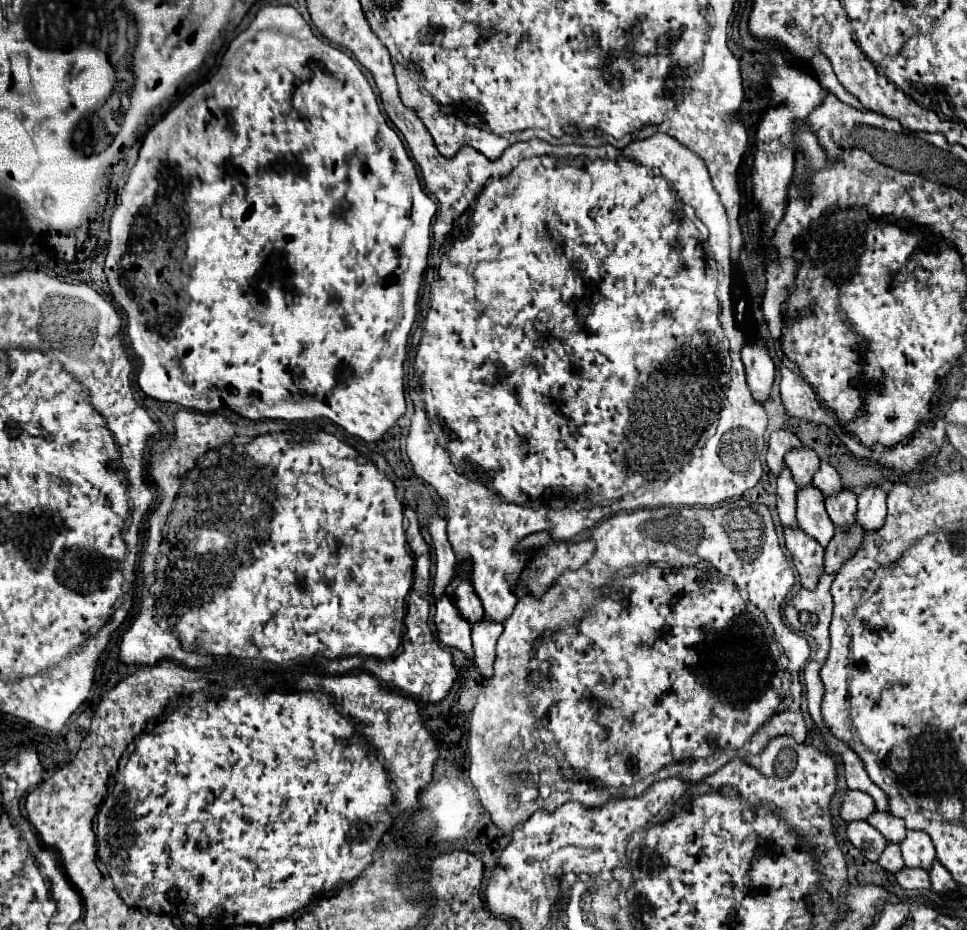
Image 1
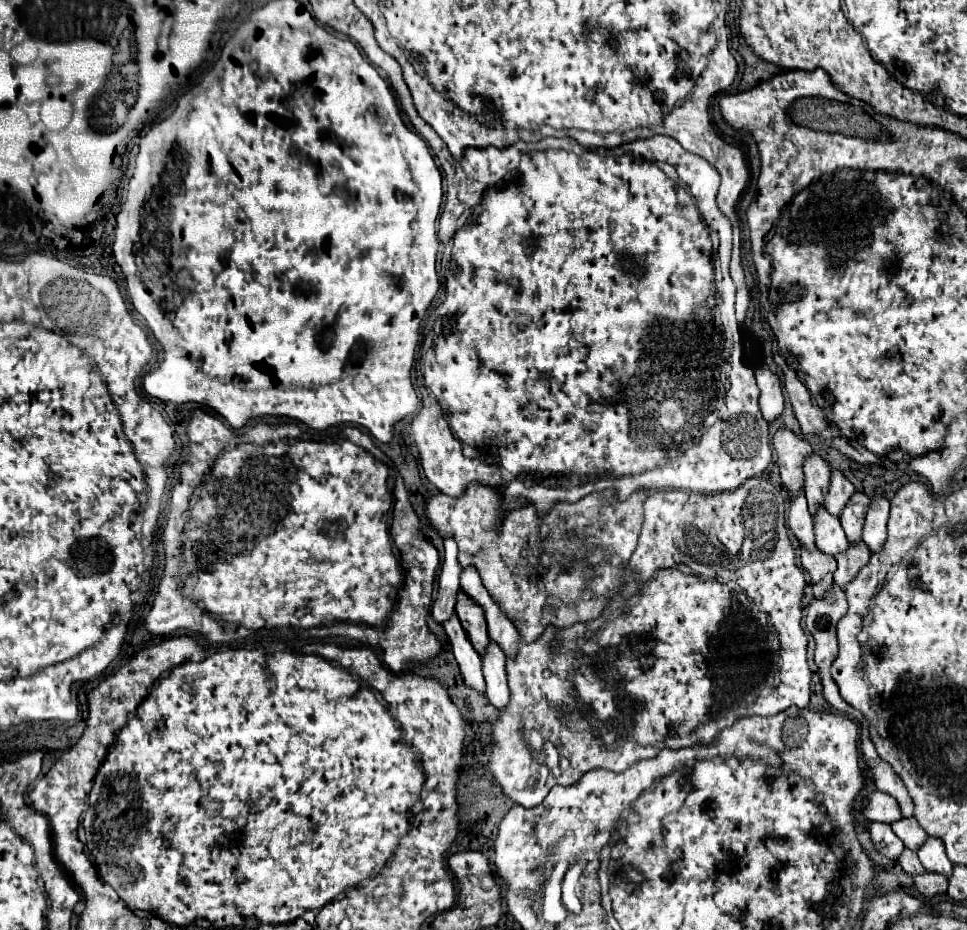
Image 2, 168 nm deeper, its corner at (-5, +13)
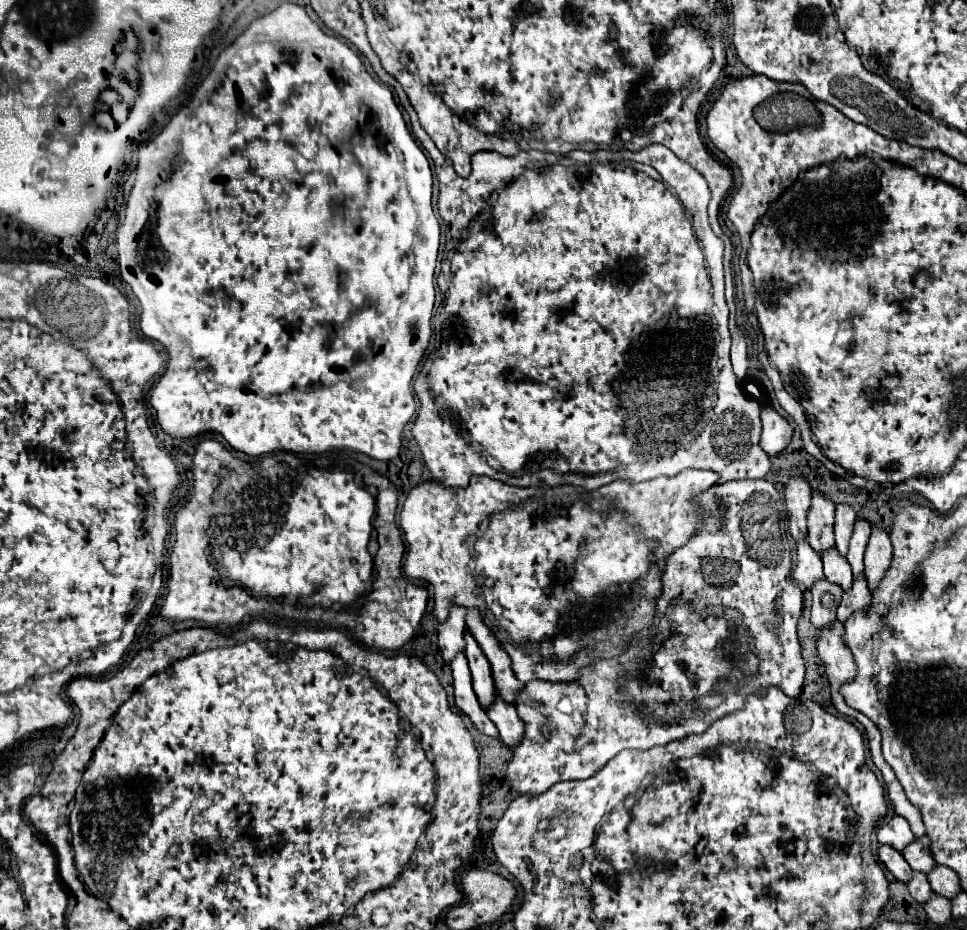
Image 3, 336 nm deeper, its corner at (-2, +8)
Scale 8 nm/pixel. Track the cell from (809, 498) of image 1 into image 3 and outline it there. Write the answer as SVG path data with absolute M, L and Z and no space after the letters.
M830 549L828 553L824 553L822 557L824 563L824 575L830 583L840 585L842 589L852 589L852 571L850 565L844 557L840 557L840 553L836 549Z

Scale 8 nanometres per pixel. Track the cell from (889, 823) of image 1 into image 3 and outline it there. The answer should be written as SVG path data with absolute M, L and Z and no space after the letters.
M928 837L916 839L912 845L908 845L908 849L904 849L902 855L908 861L908 865L914 871L920 871L920 873L930 873L934 869L934 865L936 865L936 861L932 861Z

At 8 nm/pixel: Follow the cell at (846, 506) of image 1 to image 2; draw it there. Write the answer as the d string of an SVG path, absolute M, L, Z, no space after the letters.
M855 492L849 502L845 504L845 508L841 510L841 526L849 538L849 542L857 542L861 538L861 530L863 530L863 522L865 522L865 512L869 506L871 498L863 492Z

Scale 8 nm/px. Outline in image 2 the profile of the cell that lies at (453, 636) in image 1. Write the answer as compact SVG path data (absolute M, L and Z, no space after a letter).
M453 614L445 624L443 624L451 646L453 646L453 654L459 662L459 670L463 674L465 684L473 686L479 692L485 692L485 678L481 672L481 658L475 652L475 648L471 648L471 640L467 640L467 632L463 632L463 626L459 624L459 618Z

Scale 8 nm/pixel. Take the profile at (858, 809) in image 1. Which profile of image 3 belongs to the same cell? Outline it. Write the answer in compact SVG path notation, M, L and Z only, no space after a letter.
M900 815L884 819L878 825L876 835L878 835L878 841L882 845L890 845L900 853L902 853L902 849L906 849L914 841L914 833L910 831L908 821L904 817L900 817Z

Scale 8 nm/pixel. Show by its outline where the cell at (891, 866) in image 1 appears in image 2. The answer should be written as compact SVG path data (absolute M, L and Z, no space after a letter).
M905 848L903 850L903 854L899 856L899 860L897 860L899 864L901 864L901 868L907 872L907 874L921 874L925 868L919 864L919 858L917 858L917 854L913 852L913 850L909 850L909 848Z

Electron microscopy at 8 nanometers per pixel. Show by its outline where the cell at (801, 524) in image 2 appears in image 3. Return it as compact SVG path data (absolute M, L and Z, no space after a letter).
M808 541L798 543L798 563L790 575L794 581L804 585L806 589L812 589L816 581L824 579L822 573L822 559L814 553Z

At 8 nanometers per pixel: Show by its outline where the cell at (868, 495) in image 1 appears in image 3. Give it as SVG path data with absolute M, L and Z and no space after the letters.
M874 525L872 527L872 537L870 537L868 547L866 547L866 555L864 555L864 565L866 565L864 573L866 573L870 593L874 593L878 589L878 585L884 579L886 569L890 567L890 563L892 563L890 537L882 527Z

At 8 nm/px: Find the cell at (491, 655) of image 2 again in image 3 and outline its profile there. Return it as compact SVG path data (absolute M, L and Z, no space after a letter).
M500 697L488 709L488 717L500 731L500 739L506 747L514 749L524 737L524 721L518 719L518 713L512 705L504 703Z

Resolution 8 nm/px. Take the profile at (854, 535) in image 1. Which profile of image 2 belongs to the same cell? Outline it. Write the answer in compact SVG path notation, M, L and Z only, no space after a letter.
M859 540L857 544L849 544L847 552L841 552L837 556L837 570L833 574L835 582L845 588L845 584L851 582L851 578L855 576L855 572L859 572L859 568L863 568L869 560L871 552L867 548L867 544L863 544L863 540Z

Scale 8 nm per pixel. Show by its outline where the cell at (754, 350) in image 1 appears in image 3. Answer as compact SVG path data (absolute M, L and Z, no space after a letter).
M772 407L762 409L762 437L760 447L770 455L776 457L782 451L786 451L790 439L792 439L792 425L780 417Z

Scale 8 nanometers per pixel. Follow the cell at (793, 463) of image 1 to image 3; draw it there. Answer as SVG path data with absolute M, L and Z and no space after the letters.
M814 493L812 507L808 511L808 543L822 557L834 543L834 505L824 497Z

